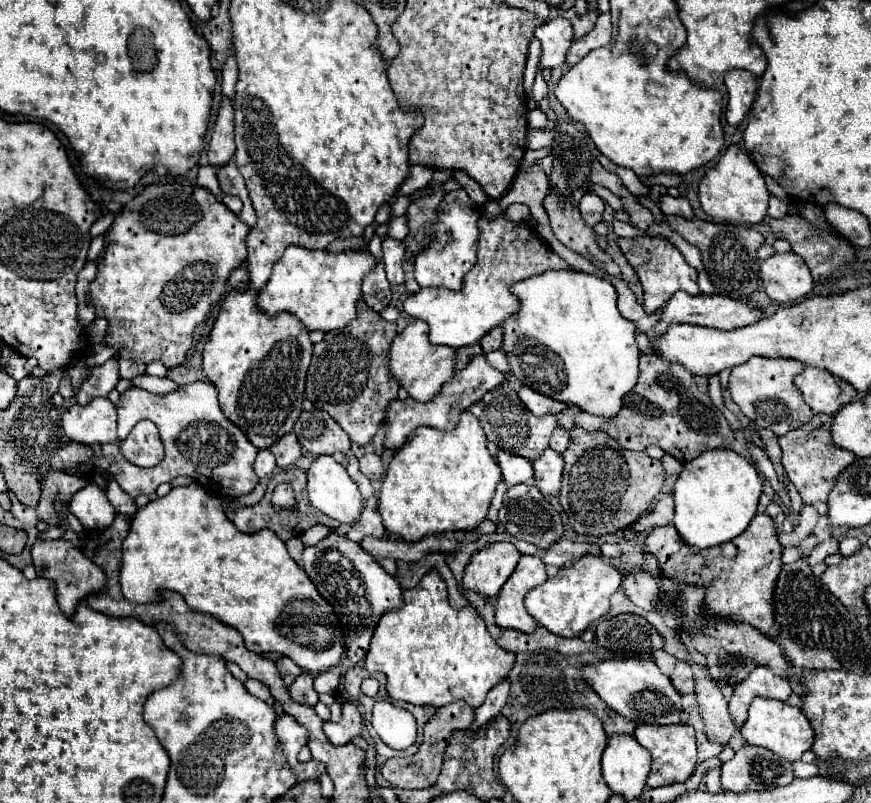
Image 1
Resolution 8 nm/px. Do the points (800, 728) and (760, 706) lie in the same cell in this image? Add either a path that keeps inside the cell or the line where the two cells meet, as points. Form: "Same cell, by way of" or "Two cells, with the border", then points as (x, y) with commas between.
Same cell, by way of (773, 724)

